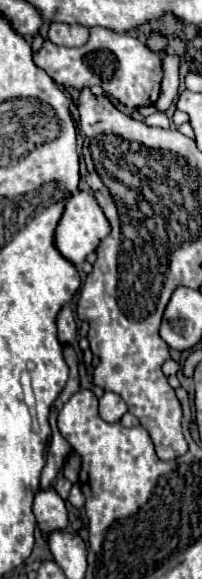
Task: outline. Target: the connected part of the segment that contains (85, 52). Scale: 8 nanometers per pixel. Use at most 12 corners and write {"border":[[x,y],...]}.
{"border":[[91,27],[83,47],[45,41],[33,59],[57,85],[99,85],[125,107],[159,99],[163,57]]}

